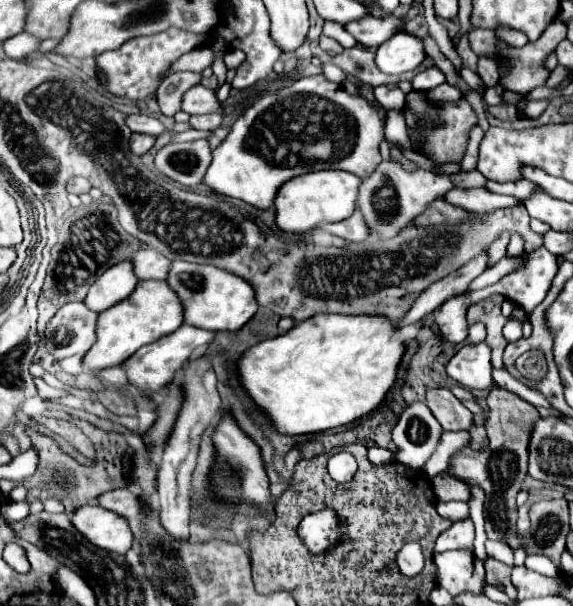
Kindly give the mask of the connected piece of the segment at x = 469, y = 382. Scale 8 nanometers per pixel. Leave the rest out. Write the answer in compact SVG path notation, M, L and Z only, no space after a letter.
M485 343L465 345L447 365L447 375L465 389L491 389L491 349Z

